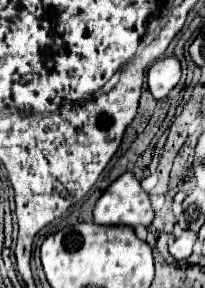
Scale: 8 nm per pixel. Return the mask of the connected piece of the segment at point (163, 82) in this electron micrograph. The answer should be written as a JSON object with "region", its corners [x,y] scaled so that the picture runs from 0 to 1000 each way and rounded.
{"region":[[[849,194],[741,222],[722,243],[722,313],[761,347],[810,340],[820,319],[868,292],[868,278],[878,278],[878,215]]]}

